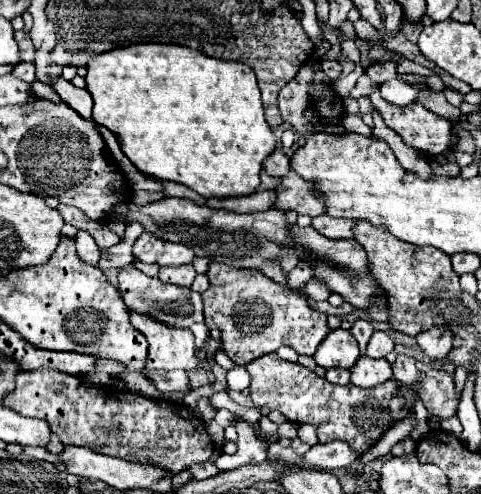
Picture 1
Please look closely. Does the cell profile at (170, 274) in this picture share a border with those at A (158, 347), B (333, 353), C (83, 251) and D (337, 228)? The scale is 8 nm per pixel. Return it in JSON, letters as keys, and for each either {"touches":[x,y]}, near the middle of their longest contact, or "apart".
{"A":"apart","B":"apart","C":"apart","D":"apart"}

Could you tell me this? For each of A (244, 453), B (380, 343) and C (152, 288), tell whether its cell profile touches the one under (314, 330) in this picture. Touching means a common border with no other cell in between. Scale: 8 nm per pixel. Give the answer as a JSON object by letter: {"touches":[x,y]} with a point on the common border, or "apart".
{"A":"apart","B":"apart","C":{"touches":[203,314]}}

